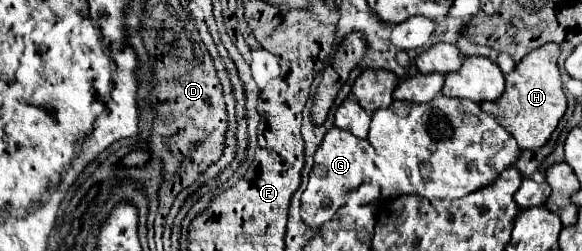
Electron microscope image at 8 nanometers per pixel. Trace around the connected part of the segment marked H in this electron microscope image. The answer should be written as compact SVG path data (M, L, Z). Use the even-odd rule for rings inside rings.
M546 43L532 53L528 53L514 71L506 73L506 91L494 103L482 103L480 107L498 119L498 123L518 141L520 149L538 149L542 147L552 131L558 127L558 121L566 113L566 97L562 91L562 81L558 73L558 55L560 47L556 43Z

